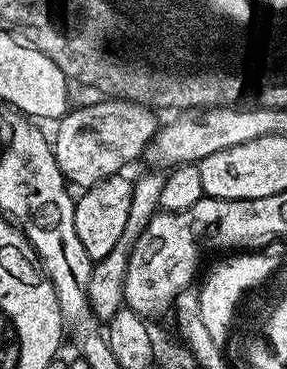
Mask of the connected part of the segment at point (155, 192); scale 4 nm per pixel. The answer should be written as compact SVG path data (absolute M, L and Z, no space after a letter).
M149 173L139 178L133 184L131 193L131 213L127 213L127 229L123 229L123 237L119 237L115 249L107 253L107 257L96 260L91 273L91 281L87 285L87 297L89 298L89 307L98 320L107 321L120 311L125 302L125 274L127 273L127 261L139 233L147 225L147 221L159 210L159 193L163 193L163 185L166 176L161 173Z

